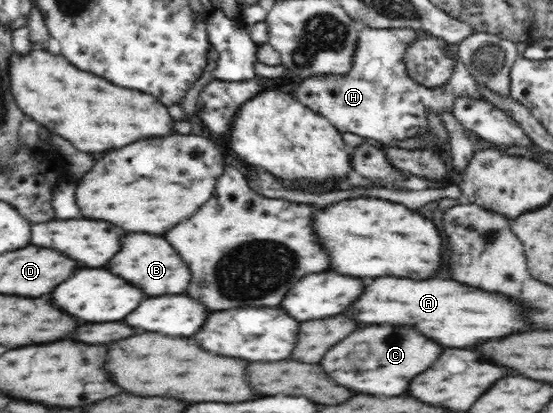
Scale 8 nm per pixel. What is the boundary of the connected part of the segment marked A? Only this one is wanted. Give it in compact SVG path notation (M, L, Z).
M394 277L372 279L364 297L348 311L348 317L354 317L360 323L378 325L408 323L446 347L470 347L474 341L486 341L486 337L506 337L506 333L528 331L526 325L518 321L518 309L506 305L502 297L448 279L430 279L424 283Z

